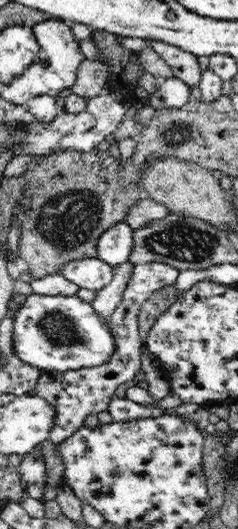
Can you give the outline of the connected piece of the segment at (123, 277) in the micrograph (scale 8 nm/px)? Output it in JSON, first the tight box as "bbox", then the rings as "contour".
{"bbox":[91,262,134,318],"contour":[[[126,262],[116,266],[113,280],[104,288],[95,292],[95,297],[91,304],[98,313],[105,318],[110,318],[114,309],[121,303],[124,289],[134,272],[134,265]]]}

